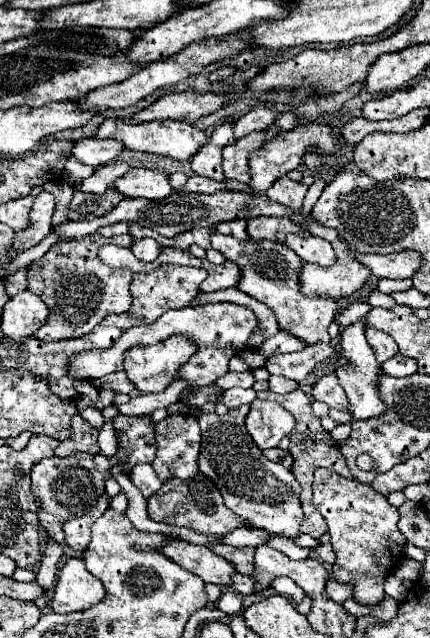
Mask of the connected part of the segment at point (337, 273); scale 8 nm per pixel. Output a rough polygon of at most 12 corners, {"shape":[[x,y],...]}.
{"shape":[[305,214],[301,228],[333,244],[333,266],[303,264],[303,294],[347,298],[371,270],[329,226]]}

